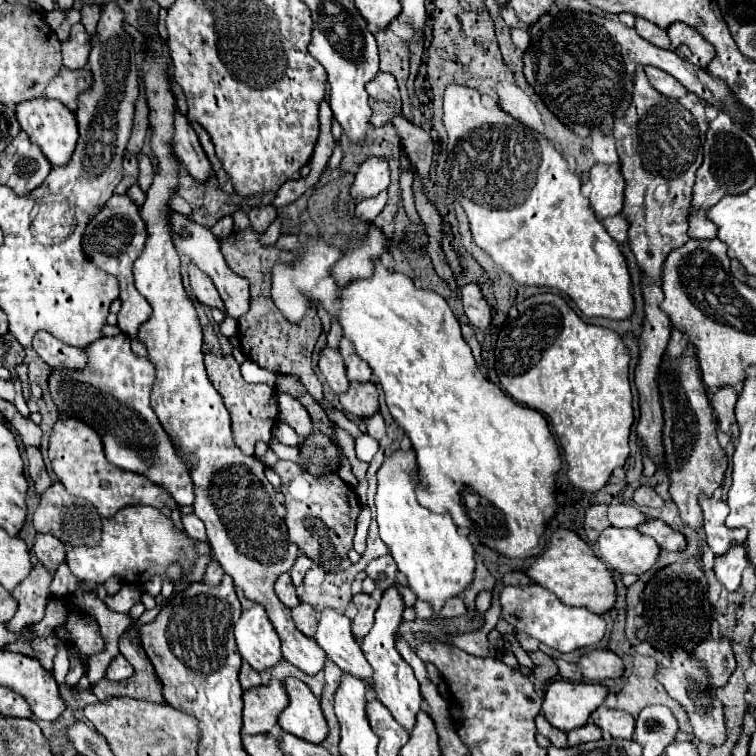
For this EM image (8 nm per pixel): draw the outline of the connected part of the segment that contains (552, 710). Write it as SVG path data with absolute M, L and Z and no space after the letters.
M554 680L548 684L540 714L558 730L570 732L584 726L590 714L602 704L608 690L592 682Z

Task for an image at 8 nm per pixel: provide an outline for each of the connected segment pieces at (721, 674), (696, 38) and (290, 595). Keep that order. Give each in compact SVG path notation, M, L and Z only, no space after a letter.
M708 636L702 644L698 644L694 656L698 656L698 660L704 662L712 686L724 686L736 668L732 642L724 636Z
M682 22L670 24L668 38L672 42L672 46L670 46L672 52L676 52L680 58L684 58L692 64L698 64L700 68L706 68L716 54L714 46L702 34L698 34L694 28L690 28Z
M288 572L280 574L280 578L276 580L276 596L288 608L294 608L294 606L300 604L298 596L296 596L296 590L294 590L294 584L292 584L292 578L290 578Z

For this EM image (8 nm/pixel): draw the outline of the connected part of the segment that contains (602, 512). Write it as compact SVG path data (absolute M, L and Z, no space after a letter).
M594 504L594 506L590 506L588 512L586 512L584 530L586 530L586 536L588 536L588 540L590 540L592 544L598 540L600 532L610 526L608 516L606 516L606 510L608 510L606 504Z

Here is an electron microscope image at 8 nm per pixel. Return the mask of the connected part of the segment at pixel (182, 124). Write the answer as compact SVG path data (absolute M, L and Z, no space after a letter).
M176 110L176 136L174 136L174 150L182 166L190 172L194 180L208 180L212 176L212 166L198 142L196 132L192 130L186 116Z

